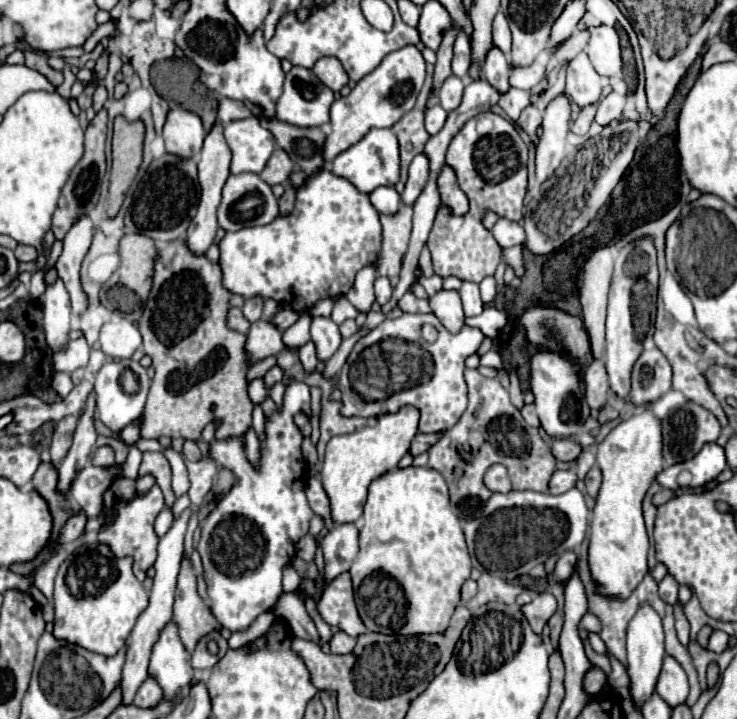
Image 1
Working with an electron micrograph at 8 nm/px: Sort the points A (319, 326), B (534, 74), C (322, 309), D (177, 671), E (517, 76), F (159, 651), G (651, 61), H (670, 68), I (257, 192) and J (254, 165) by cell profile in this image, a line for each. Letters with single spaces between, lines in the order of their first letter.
A
B E
C
D F
G H
I
J

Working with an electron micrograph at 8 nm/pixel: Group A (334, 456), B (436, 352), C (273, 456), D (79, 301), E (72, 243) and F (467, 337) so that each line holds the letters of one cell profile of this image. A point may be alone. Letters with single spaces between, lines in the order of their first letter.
A
B F
C
D E

